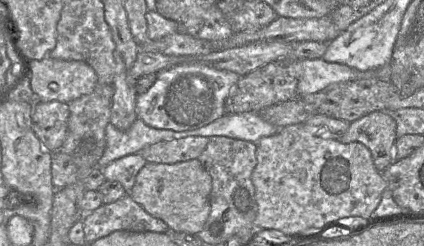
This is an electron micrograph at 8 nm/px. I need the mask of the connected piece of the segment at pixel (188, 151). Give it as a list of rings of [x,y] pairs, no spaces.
[[[189,136],[145,146],[136,154],[148,163],[174,164],[198,159],[208,142],[208,137]]]

